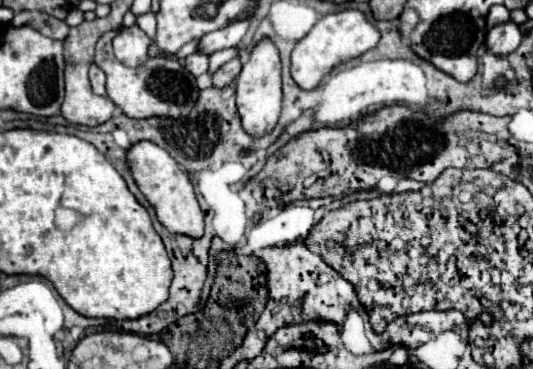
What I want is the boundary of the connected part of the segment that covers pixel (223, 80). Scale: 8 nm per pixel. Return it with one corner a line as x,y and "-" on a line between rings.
233,58
227,64
223,64
215,74
213,74
213,86
215,88
225,88
229,86
241,72
241,60

